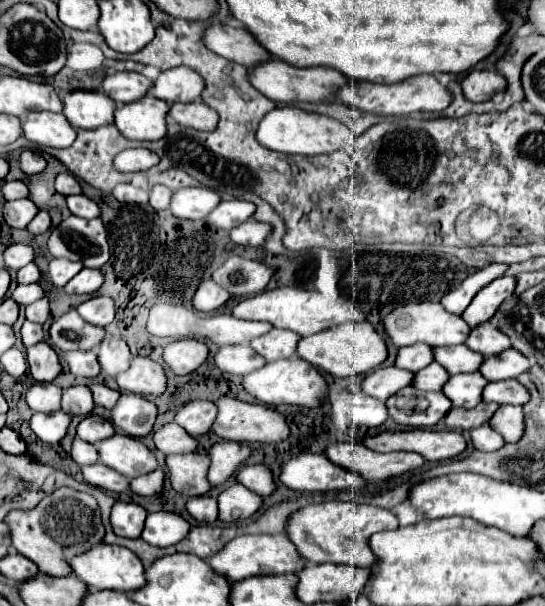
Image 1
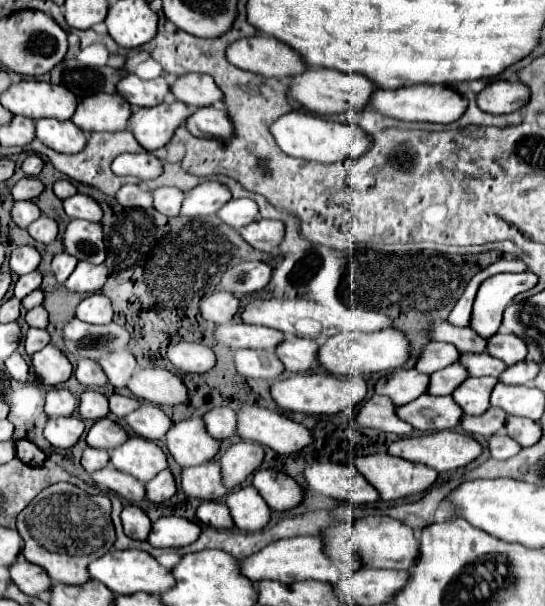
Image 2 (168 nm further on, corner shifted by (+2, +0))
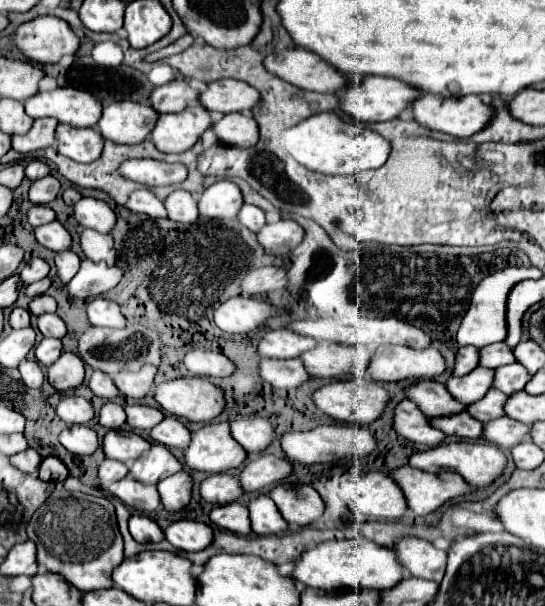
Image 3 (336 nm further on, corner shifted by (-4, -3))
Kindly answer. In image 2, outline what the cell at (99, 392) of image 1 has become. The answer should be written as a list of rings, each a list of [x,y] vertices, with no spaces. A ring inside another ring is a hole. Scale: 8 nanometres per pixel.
[[[119,394],[109,396],[109,408],[119,418],[135,412],[139,406],[141,406],[141,402],[137,398],[127,398],[127,396],[119,396]]]

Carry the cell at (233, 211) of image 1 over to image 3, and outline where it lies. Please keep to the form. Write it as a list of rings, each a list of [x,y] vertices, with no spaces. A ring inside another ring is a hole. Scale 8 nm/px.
[[[247,203],[241,207],[237,219],[239,219],[241,225],[245,225],[253,233],[257,233],[265,225],[265,213],[263,213],[263,209],[259,209],[255,205],[247,205]]]

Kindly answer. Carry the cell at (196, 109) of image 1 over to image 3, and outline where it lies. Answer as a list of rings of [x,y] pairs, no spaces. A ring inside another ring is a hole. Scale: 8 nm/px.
[[[227,113],[211,125],[211,131],[219,137],[223,145],[251,147],[257,143],[259,129],[253,117],[243,113]]]

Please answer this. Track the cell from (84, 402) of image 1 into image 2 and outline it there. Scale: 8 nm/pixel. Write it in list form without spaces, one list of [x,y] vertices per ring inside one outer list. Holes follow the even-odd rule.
[[[85,390],[81,394],[79,410],[81,410],[83,420],[101,420],[101,418],[105,418],[109,414],[107,396],[97,392],[97,390]]]

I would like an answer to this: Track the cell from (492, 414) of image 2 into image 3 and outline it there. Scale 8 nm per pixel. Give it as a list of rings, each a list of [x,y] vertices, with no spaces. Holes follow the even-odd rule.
[[[505,415],[483,425],[483,439],[503,449],[511,449],[515,443],[525,441],[527,433],[529,433],[527,425],[515,419],[509,419]]]

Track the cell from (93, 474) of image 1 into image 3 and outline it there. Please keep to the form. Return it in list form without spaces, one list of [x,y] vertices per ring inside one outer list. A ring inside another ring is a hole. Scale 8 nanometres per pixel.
[[[129,475],[125,479],[119,479],[119,481],[111,483],[107,487],[107,491],[111,495],[119,497],[127,507],[133,507],[135,511],[141,511],[141,513],[151,513],[161,505],[155,485],[139,483]]]

